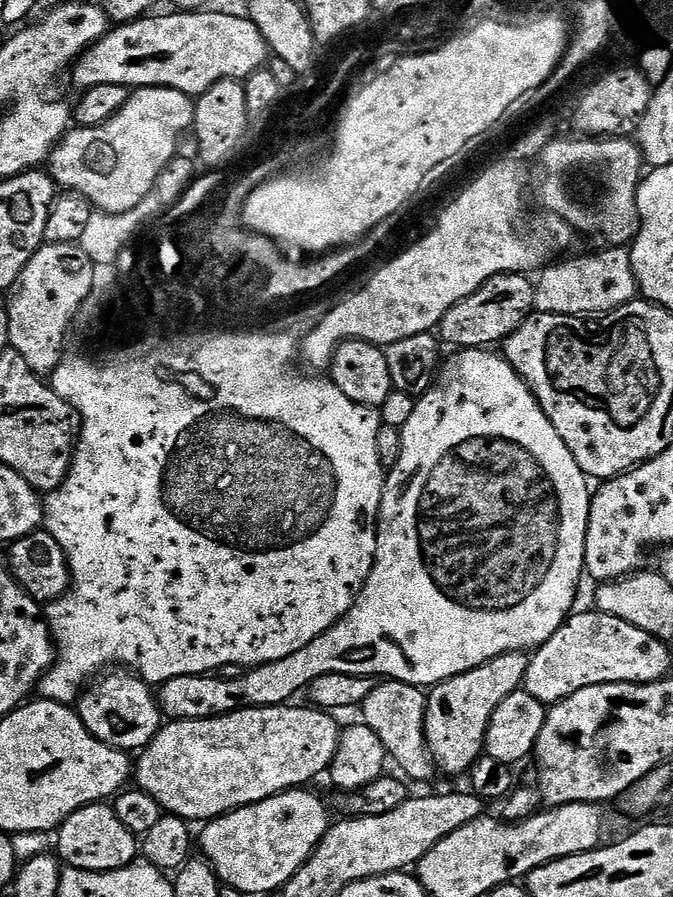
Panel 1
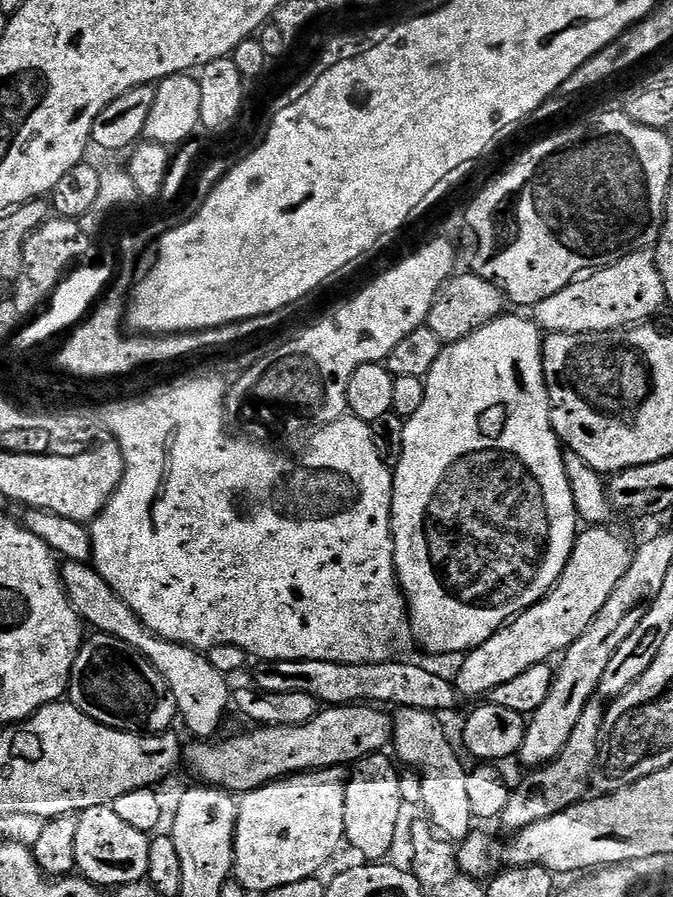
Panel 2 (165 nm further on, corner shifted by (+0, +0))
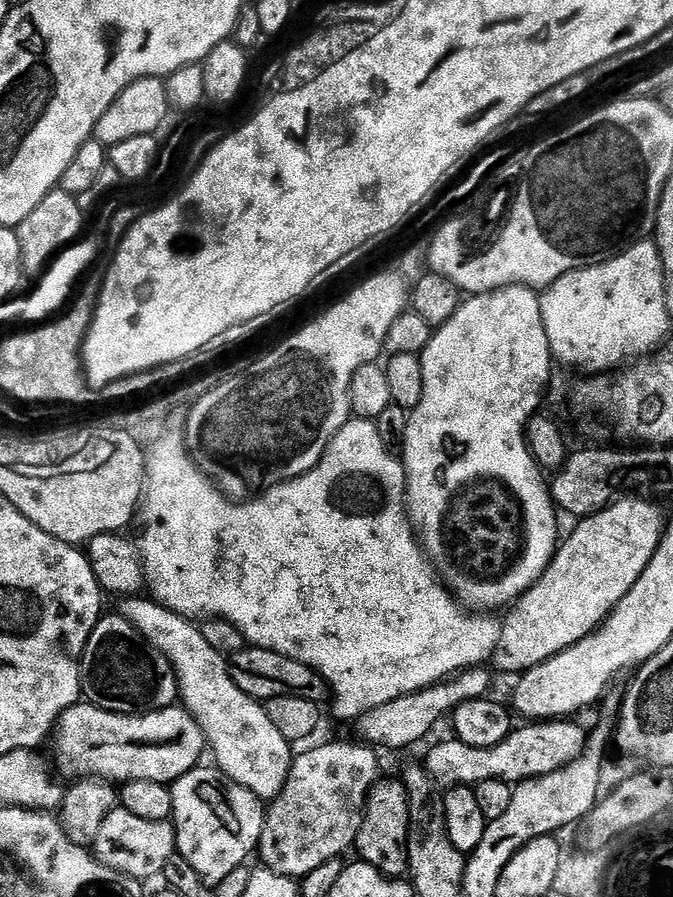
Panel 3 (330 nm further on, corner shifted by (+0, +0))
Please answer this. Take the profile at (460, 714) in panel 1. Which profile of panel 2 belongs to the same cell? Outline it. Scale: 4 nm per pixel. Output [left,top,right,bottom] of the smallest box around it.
[454,526,634,697]

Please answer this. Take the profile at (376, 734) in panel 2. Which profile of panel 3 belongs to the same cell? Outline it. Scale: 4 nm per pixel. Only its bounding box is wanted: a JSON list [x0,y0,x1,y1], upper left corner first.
[362,666,492,749]

